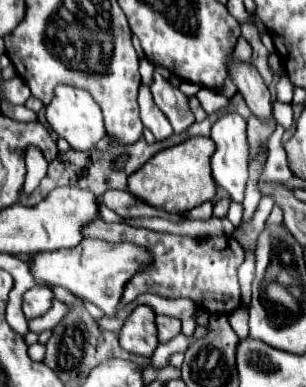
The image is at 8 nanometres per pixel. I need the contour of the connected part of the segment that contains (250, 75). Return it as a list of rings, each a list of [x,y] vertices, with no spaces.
[[[232,57],[228,59],[228,71],[234,79],[234,83],[238,85],[238,91],[244,95],[246,105],[250,107],[252,115],[260,121],[270,121],[272,119],[272,97],[270,91],[266,87],[266,83],[262,81],[260,73],[256,71],[256,67],[252,67],[250,63],[234,63]]]

